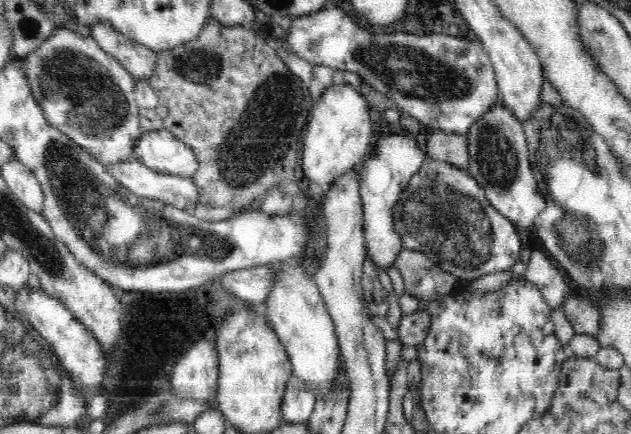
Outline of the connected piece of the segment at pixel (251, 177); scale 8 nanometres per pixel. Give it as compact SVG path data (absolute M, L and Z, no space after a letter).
M210 16L194 40L157 53L155 69L148 81L159 98L159 105L168 108L168 115L163 119L163 128L182 141L183 145L190 147L198 162L198 170L195 171L192 178L194 178L195 186L198 187L200 204L208 207L221 206L226 209L241 209L243 206L252 204L274 186L280 186L287 179L293 178L298 164L301 164L301 151L304 145L302 138L313 108L312 98L304 82L284 64L273 45L264 37L258 36L253 29L226 26Z

